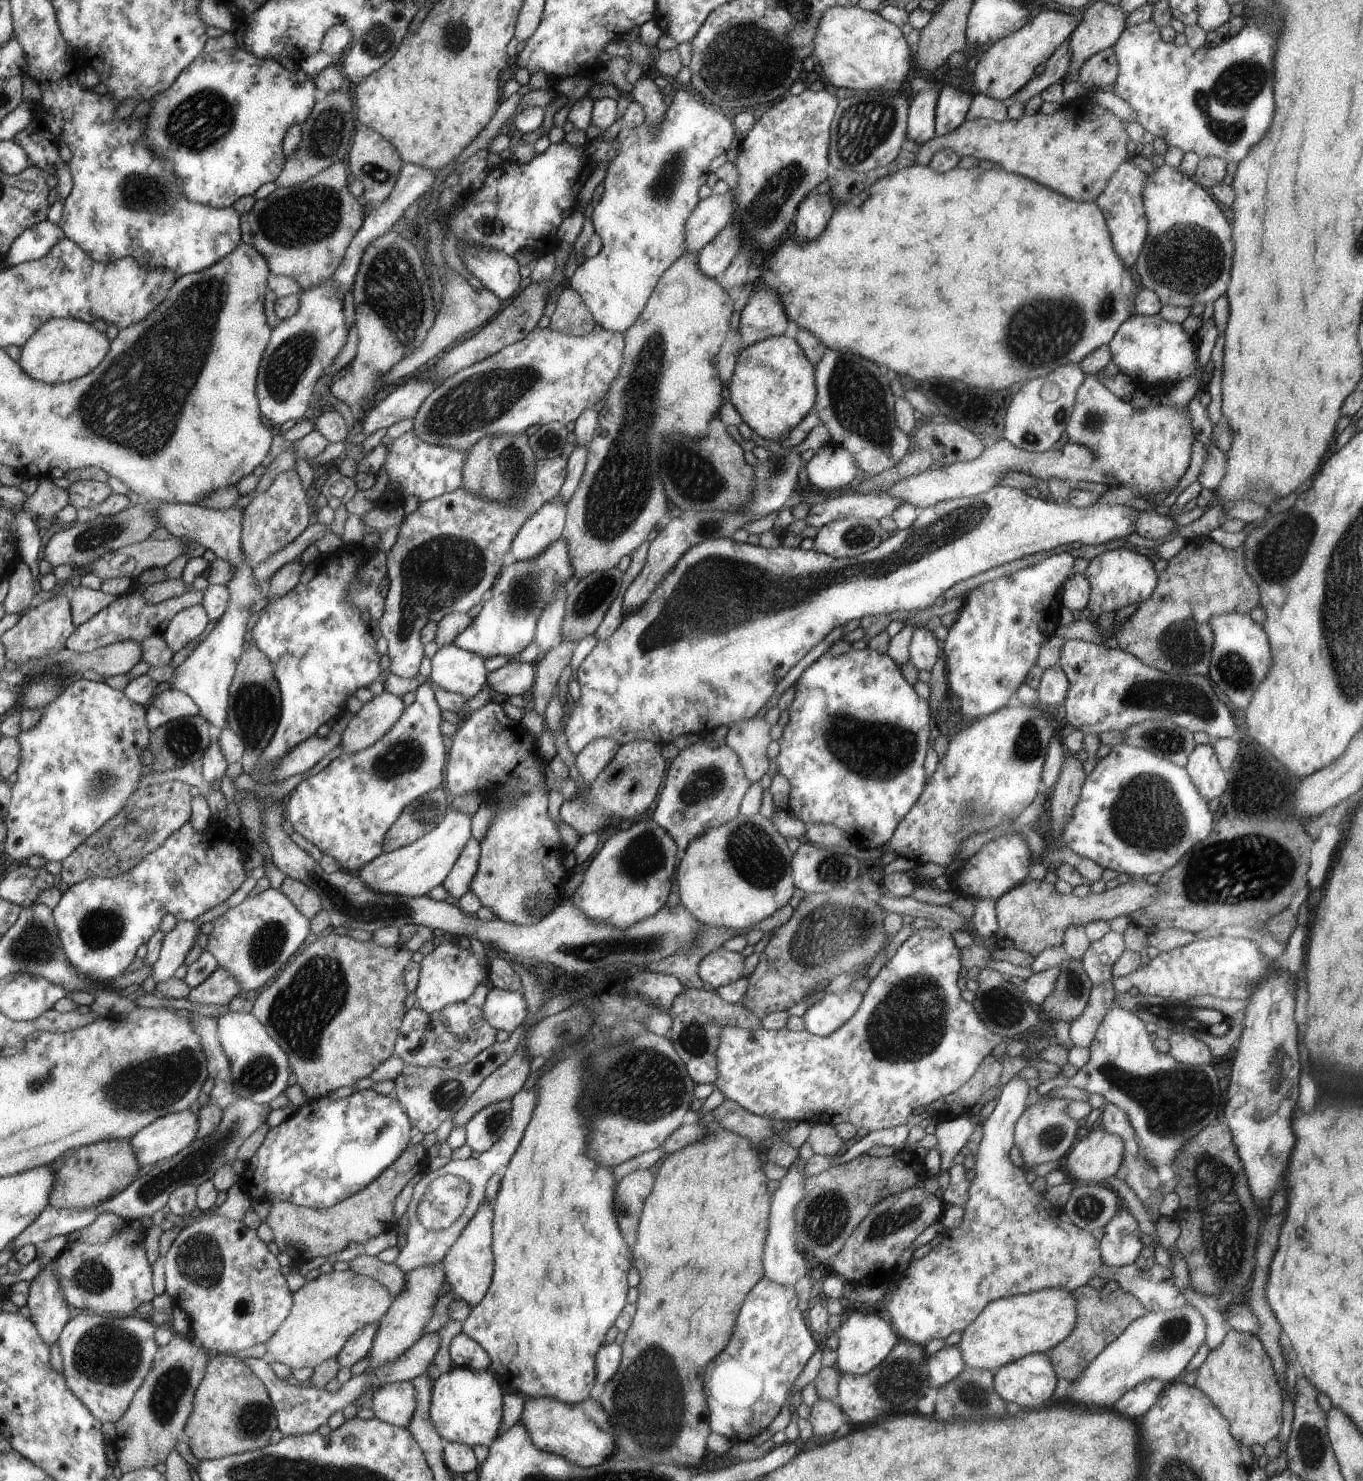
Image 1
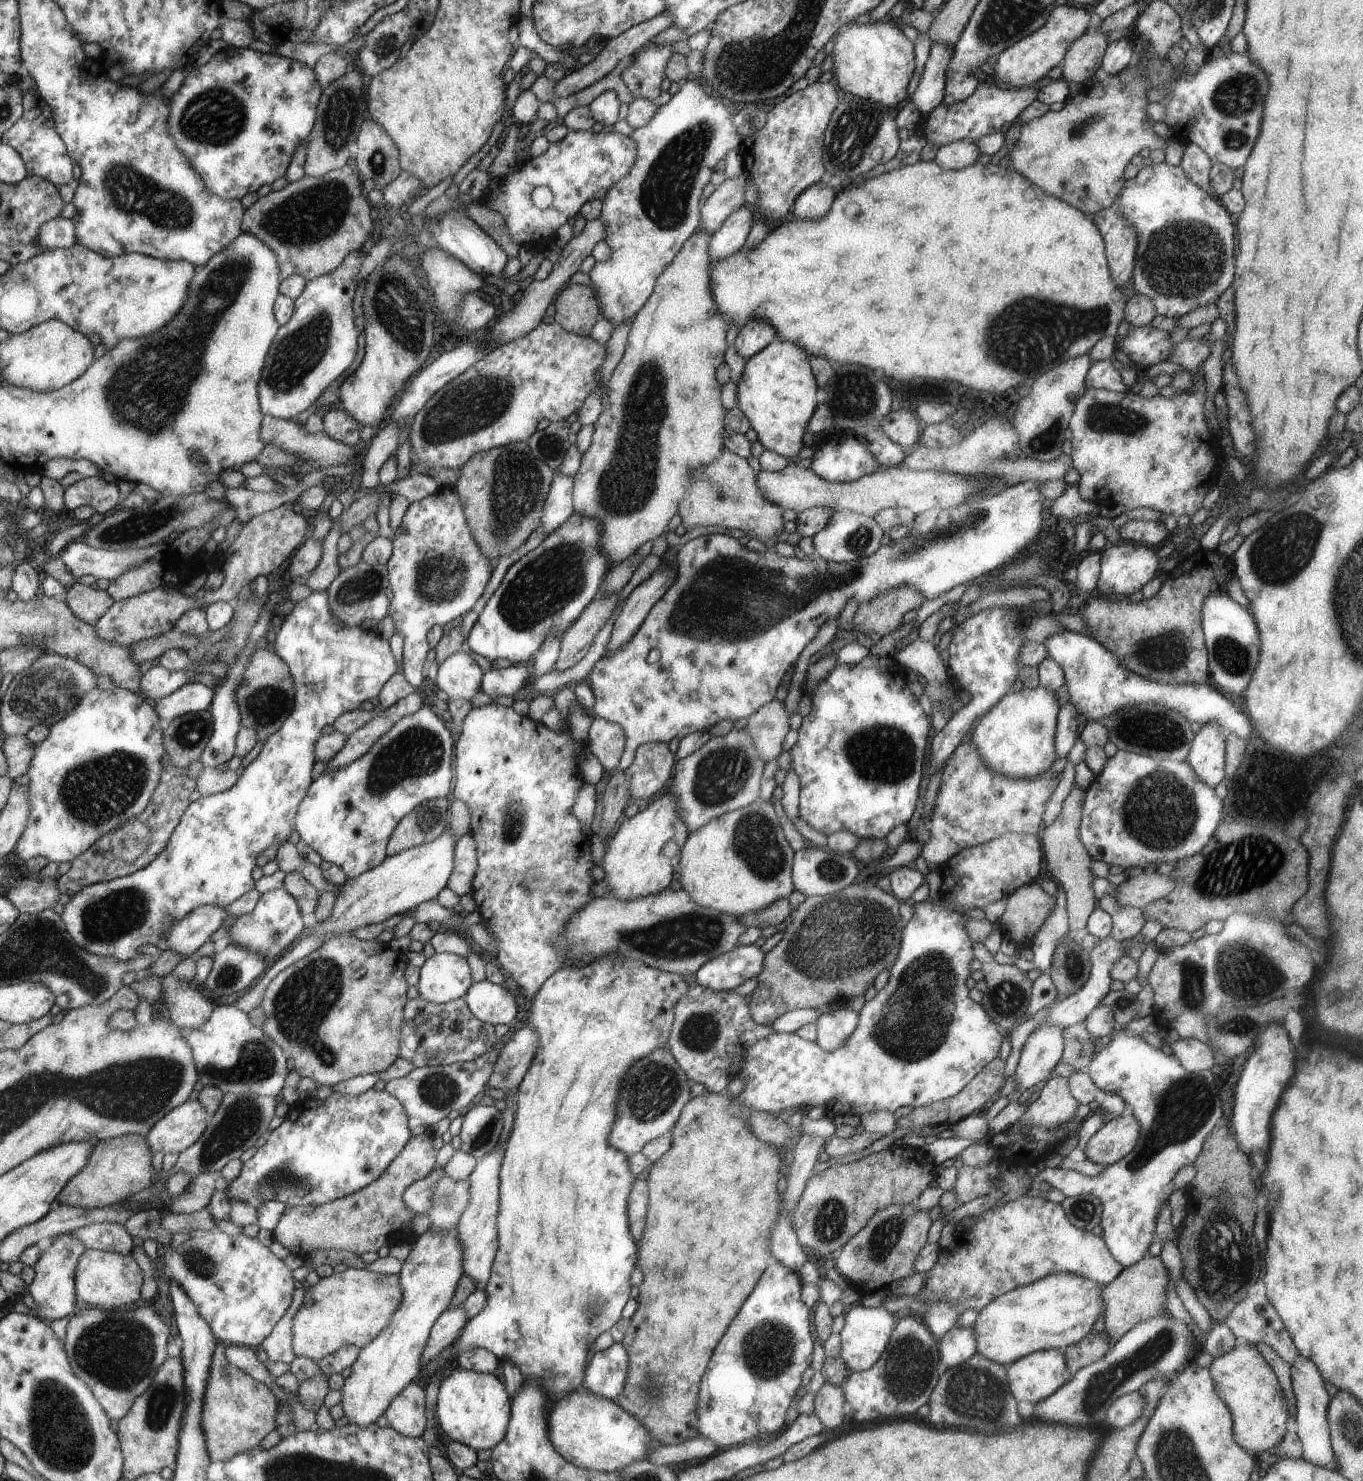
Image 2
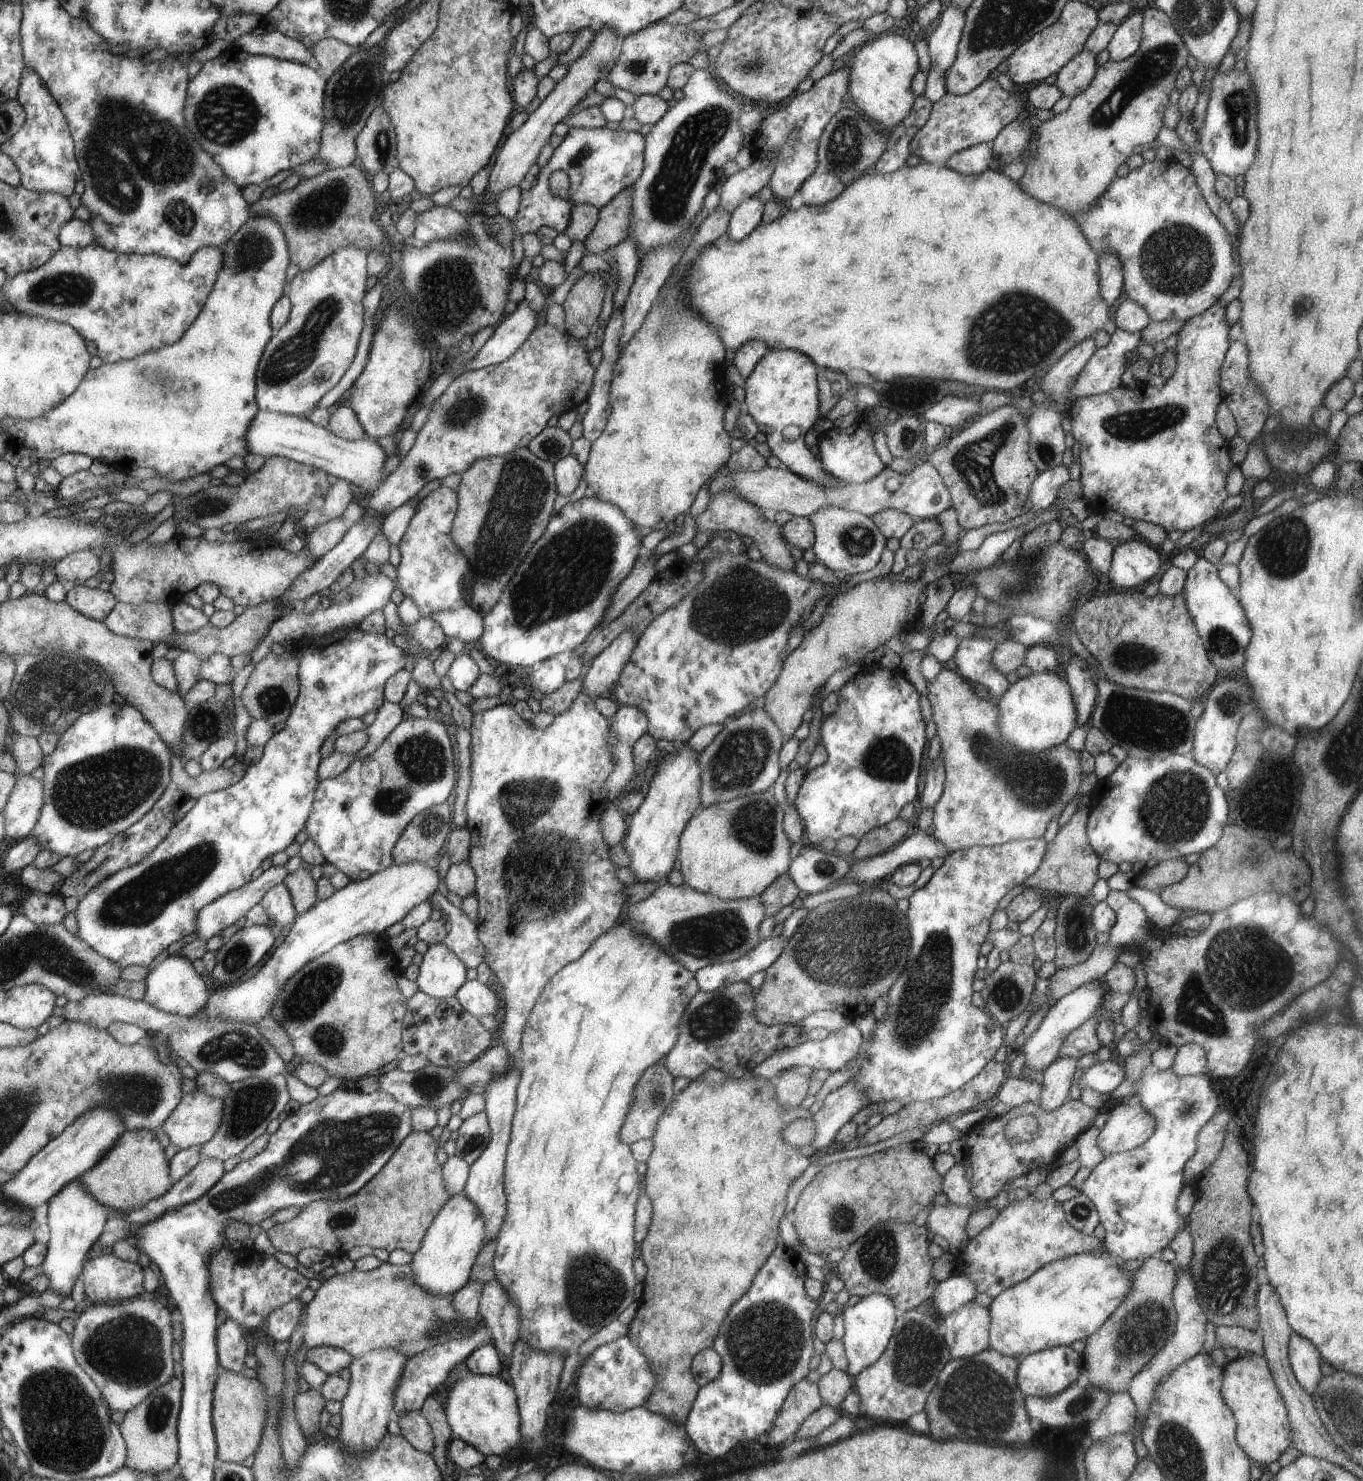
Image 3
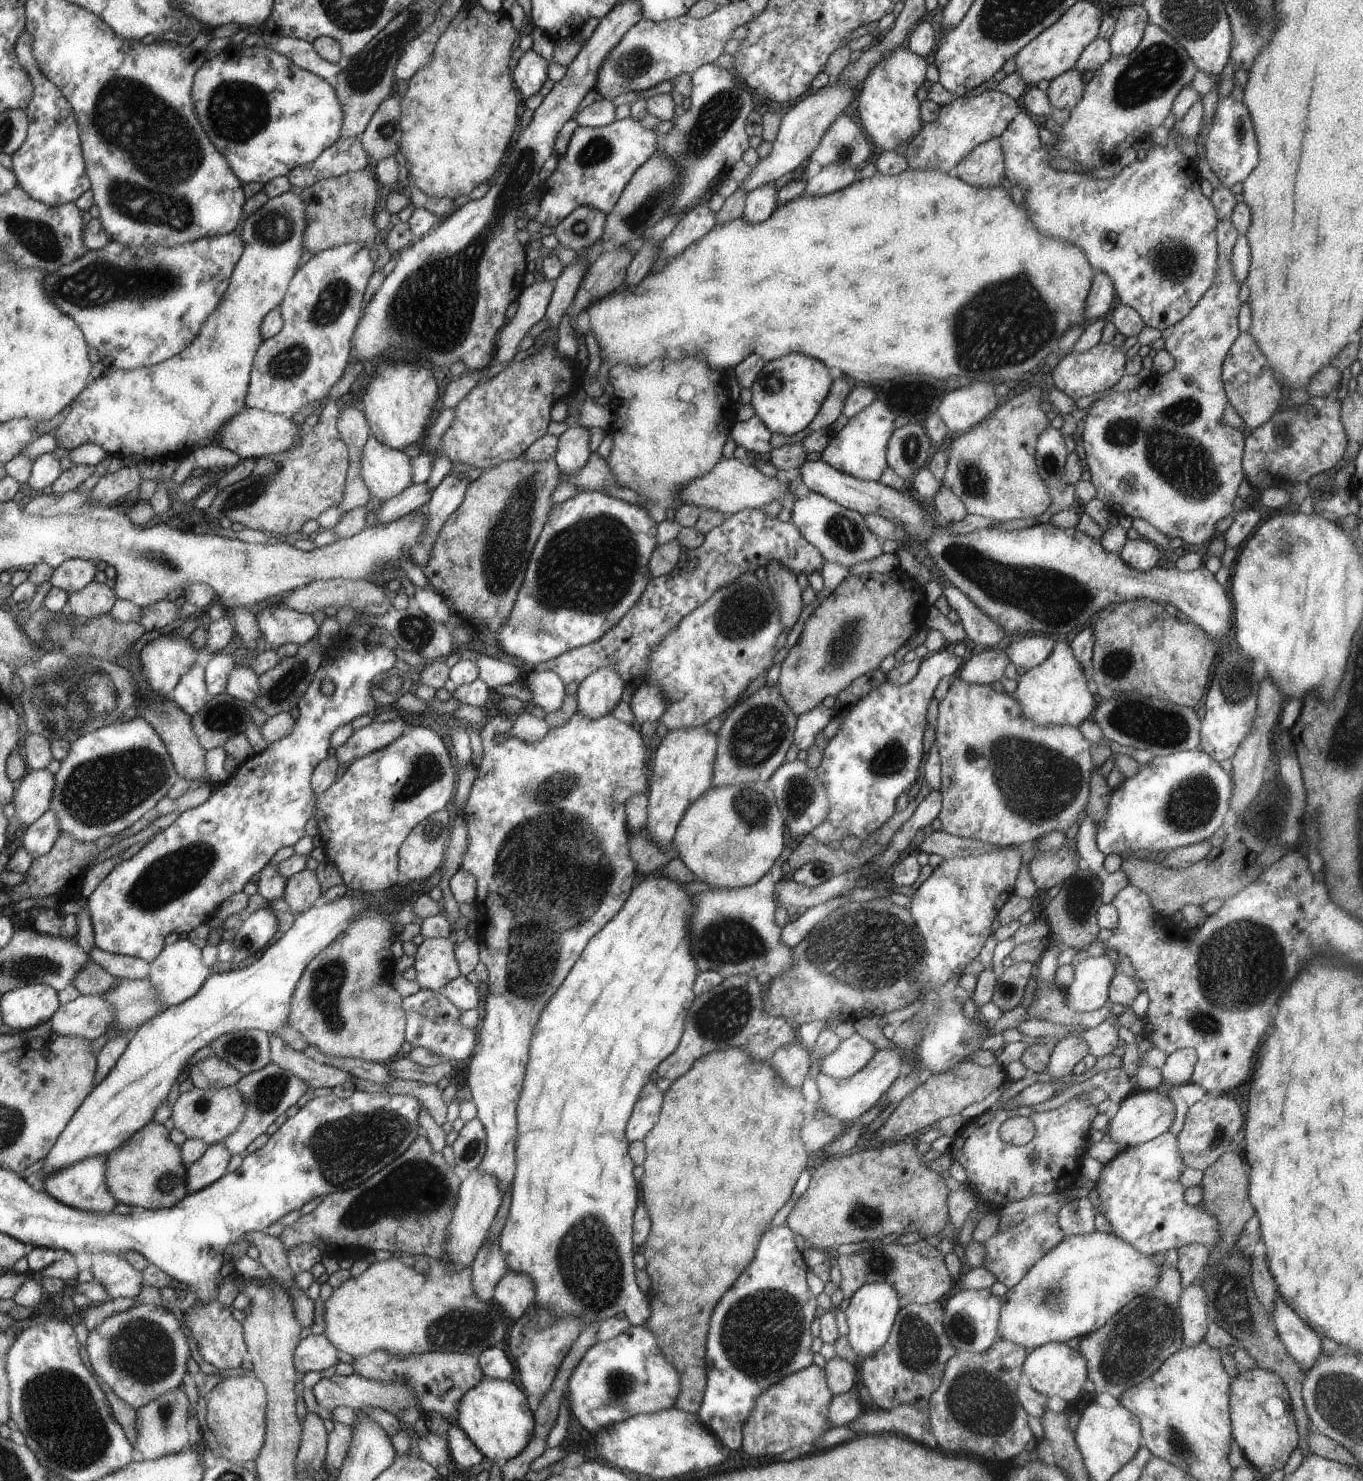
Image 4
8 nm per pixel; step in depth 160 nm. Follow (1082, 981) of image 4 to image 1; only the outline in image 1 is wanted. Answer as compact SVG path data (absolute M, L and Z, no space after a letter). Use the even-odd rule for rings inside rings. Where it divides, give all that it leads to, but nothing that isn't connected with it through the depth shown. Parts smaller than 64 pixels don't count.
M1019 1075L1013 1077L1005 1085L1001 1086L1000 1094L998 1097L998 1102L996 1102L996 1107L993 1112L989 1115L988 1120L982 1124L984 1134L982 1140L978 1146L978 1150L975 1156L975 1167L973 1168L976 1172L975 1178L972 1180L969 1188L969 1197L963 1206L964 1216L962 1223L958 1228L950 1229L944 1234L942 1234L942 1240L940 1244L936 1247L933 1247L927 1255L925 1255L920 1260L912 1260L909 1262L908 1267L896 1277L897 1289L892 1293L892 1296L889 1299L886 1299L885 1296L882 1300L883 1306L888 1310L890 1316L892 1316L892 1326L897 1326L896 1330L899 1331L901 1339L906 1339L912 1341L913 1343L924 1346L928 1344L930 1340L934 1339L946 1339L950 1334L956 1331L963 1331L969 1324L972 1322L979 1314L984 1310L984 1307L992 1301L1004 1298L1011 1297L1019 1294L1026 1294L1031 1292L1036 1292L1042 1289L1047 1288L1063 1288L1069 1291L1076 1290L1077 1288L1083 1287L1088 1284L1090 1279L1094 1277L1100 1277L1106 1282L1109 1280L1114 1280L1118 1282L1120 1288L1125 1293L1130 1293L1132 1296L1135 1296L1141 1303L1142 1306L1147 1310L1147 1312L1154 1311L1173 1311L1178 1309L1183 1309L1187 1306L1188 1302L1185 1299L1185 1296L1182 1292L1174 1285L1172 1279L1172 1270L1171 1268L1167 1269L1161 1266L1158 1263L1152 1265L1152 1268L1147 1271L1140 1270L1135 1264L1126 1265L1123 1267L1111 1267L1106 1266L1102 1260L1102 1255L1100 1254L1099 1241L1094 1238L1092 1233L1078 1228L1071 1220L1070 1217L1063 1211L1060 1207L1055 1207L1048 1201L1043 1193L1035 1192L1030 1183L1026 1181L1026 1176L1024 1171L1020 1167L1015 1166L1008 1153L1010 1149L1015 1145L1014 1144L1014 1127L1016 1121L1022 1113L1027 1109L1026 1102L1028 1102L1028 1096L1030 1096L1030 1086L1028 1085L1028 1079L1021 1078Z

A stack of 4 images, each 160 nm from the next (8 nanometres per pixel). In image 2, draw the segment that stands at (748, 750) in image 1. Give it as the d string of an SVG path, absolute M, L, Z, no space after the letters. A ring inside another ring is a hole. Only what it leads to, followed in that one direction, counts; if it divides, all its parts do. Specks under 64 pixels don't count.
M776 699L767 702L748 718L745 729L752 735L755 747L765 764L780 756L784 736L790 732L790 716L784 701Z

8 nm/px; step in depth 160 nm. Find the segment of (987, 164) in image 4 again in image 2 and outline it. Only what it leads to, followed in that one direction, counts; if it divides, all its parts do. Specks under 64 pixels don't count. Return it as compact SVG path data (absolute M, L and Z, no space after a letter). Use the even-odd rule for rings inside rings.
M954 141L943 147L938 147L933 160L942 168L960 170L976 163L980 154L979 146L976 143Z

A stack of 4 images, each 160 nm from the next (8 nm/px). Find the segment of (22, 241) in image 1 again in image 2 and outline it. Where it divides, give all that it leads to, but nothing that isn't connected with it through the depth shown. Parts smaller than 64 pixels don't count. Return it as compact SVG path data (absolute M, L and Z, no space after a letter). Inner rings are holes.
M63 217L52 219L39 230L39 243L47 249L67 249L78 244L75 222Z

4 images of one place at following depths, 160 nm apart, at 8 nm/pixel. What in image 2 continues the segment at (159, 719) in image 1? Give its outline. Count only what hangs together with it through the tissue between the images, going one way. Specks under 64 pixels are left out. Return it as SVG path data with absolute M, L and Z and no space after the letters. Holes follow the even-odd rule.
M188 683L175 693L155 702L161 720L171 721L180 715L195 713L209 708L214 691L202 683Z

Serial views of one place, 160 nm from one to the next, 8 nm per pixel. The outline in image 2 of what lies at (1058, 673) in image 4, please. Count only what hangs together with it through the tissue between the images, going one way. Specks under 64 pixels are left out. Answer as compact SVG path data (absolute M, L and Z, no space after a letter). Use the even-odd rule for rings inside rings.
M1040 684L1035 688L1024 686L1019 692L1006 694L983 714L968 737L989 769L1015 779L1034 778L1050 769L1057 759L1055 734L1060 707L1055 692Z

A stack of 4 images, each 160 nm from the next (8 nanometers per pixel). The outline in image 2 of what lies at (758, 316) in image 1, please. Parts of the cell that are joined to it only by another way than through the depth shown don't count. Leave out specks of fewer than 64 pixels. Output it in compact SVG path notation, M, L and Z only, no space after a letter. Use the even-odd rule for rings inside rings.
M749 320L737 335L735 340L736 352L747 361L776 338L778 336L773 326L769 326L765 321Z

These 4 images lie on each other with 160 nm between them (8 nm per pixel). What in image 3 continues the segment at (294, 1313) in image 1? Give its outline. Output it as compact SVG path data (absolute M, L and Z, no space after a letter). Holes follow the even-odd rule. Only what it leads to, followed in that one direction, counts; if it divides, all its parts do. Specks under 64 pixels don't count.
M382 1263L374 1270L364 1272L354 1268L345 1274L326 1279L314 1298L306 1304L302 1320L305 1322L303 1342L308 1349L327 1346L348 1351L353 1359L364 1356L374 1349L394 1349L402 1351L411 1359L413 1356L430 1350L445 1342L472 1336L472 1333L484 1326L482 1318L470 1322L455 1309L454 1293L435 1295L415 1281L415 1272L410 1265Z

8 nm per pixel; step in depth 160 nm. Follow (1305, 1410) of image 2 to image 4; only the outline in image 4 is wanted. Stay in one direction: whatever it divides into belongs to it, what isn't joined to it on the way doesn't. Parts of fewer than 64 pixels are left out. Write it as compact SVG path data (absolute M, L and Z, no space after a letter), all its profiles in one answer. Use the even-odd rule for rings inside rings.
M1280 1295L1274 1300L1272 1321L1286 1352L1292 1356L1296 1366L1306 1373L1322 1354L1321 1337L1298 1317Z

